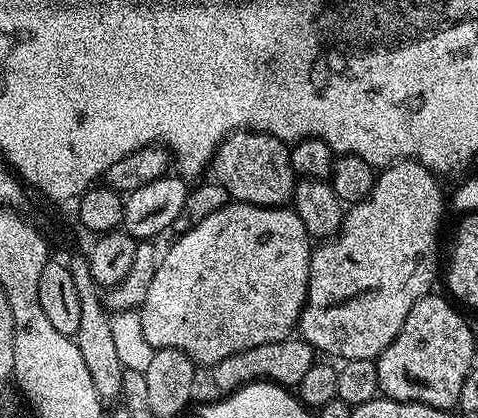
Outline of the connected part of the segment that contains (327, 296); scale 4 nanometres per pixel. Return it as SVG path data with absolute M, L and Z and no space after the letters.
M402 159L396 163L390 163L374 178L369 196L352 204L342 214L341 226L337 228L337 232L324 241L318 242L321 243L318 247L316 244L312 248L309 257L309 288L301 310L299 335L306 343L313 346L314 352L326 351L329 355L338 355L338 360L341 361L376 359L383 353L383 349L387 349L387 345L391 345L391 341L395 341L395 337L403 329L403 321L407 321L407 313L411 313L411 305L415 305L415 301L419 301L434 290L433 278L437 275L437 234L441 231L441 218L445 215L445 209L447 211L447 199L445 195L441 196L441 187L437 184L437 179L436 174L430 173L416 159Z

